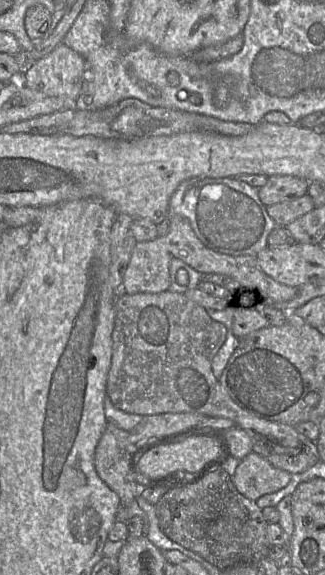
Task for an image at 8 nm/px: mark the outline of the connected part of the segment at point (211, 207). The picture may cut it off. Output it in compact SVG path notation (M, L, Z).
M195 177L184 180L172 195L169 206L170 213L188 219L196 236L207 248L232 256L248 255L256 257L258 253L268 247L268 237L277 227L277 224L269 216L266 206L259 198L258 188L235 177Z

